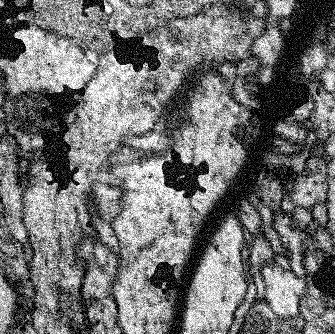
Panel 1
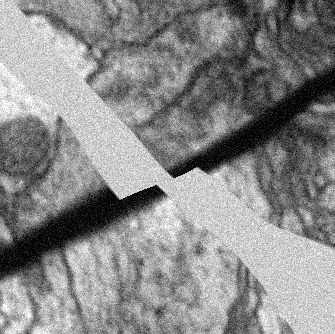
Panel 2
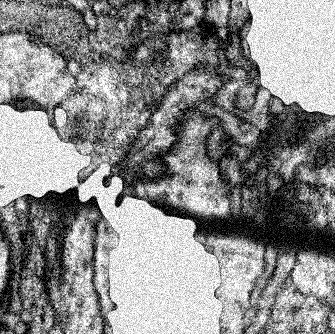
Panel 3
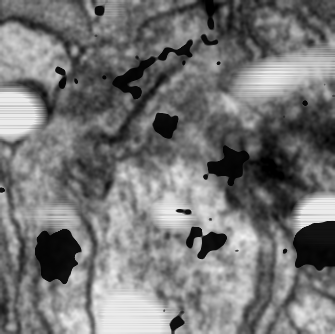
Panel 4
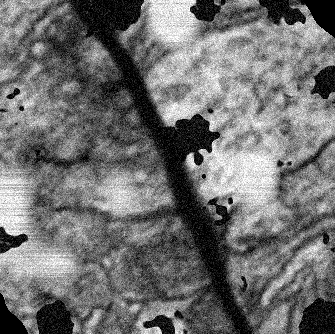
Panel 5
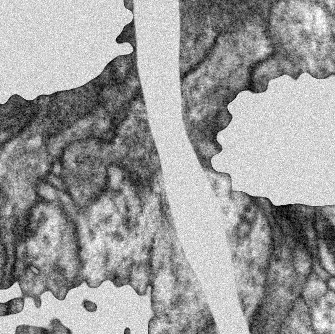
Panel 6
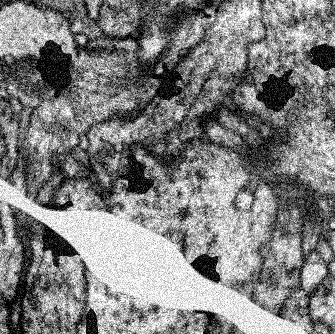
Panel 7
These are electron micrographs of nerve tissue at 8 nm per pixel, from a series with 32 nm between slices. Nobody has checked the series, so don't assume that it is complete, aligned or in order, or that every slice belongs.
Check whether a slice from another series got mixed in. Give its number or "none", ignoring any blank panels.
none

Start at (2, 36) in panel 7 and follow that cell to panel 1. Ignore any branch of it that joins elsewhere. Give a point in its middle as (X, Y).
(43, 71)

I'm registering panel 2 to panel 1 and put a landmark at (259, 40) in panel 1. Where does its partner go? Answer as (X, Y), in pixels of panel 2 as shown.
(255, 37)

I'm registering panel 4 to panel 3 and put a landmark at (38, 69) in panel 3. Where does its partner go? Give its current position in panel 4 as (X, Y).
(40, 55)

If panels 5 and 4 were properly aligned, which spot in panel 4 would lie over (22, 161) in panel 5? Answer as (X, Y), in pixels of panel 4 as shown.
(258, 41)

